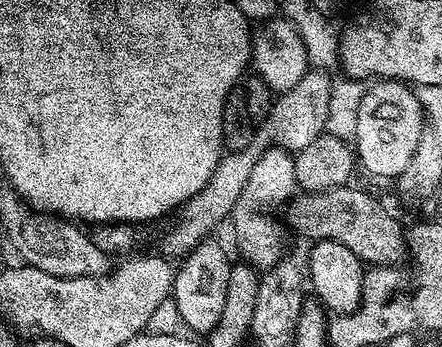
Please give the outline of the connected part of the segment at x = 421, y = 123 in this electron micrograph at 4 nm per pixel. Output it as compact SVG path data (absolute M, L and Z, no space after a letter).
M382 79L365 88L362 95L362 107L358 107L358 127L354 138L354 152L359 164L362 169L364 165L366 172L373 173L376 177L389 177L389 179L399 177L402 171L406 171L406 163L410 163L414 151L418 151L418 139L422 139L424 132L426 132L425 108L420 105L415 92L407 84Z

